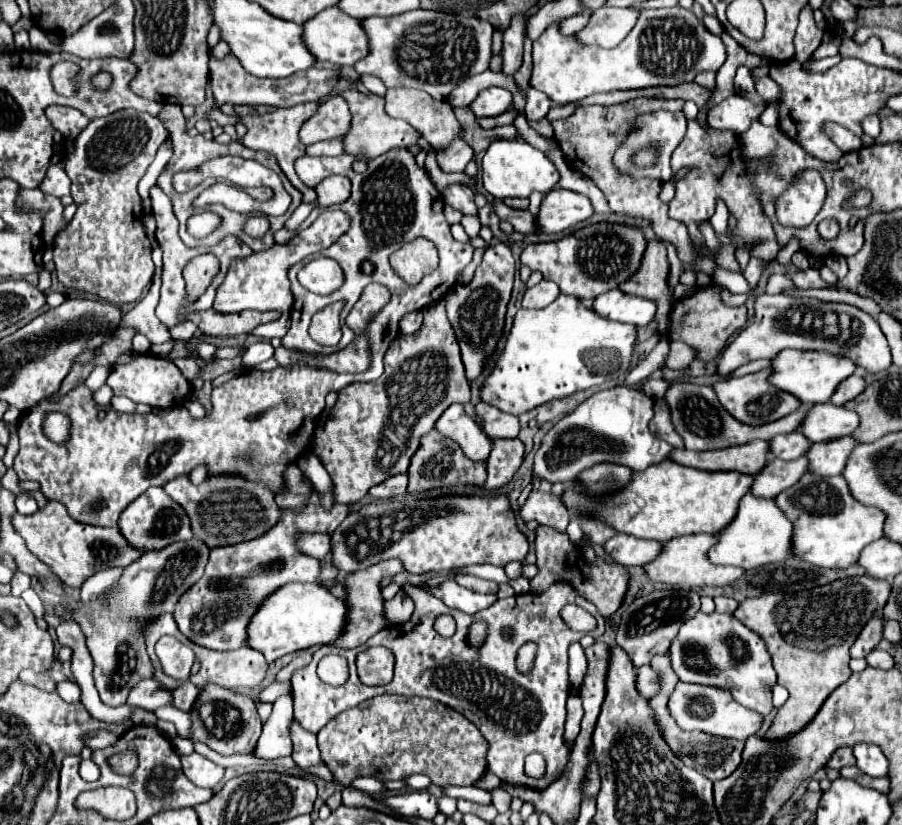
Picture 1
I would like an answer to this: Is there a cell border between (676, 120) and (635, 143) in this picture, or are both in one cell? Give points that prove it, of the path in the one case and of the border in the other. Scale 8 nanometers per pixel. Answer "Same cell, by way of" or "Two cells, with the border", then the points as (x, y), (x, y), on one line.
Same cell, by way of (654, 127)

